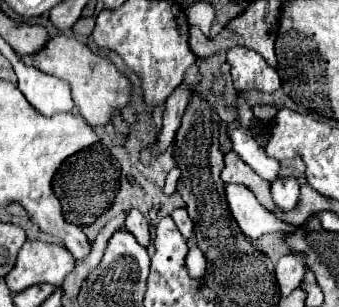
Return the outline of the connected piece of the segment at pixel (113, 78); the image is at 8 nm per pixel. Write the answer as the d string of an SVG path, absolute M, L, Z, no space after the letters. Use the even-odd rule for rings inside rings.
M55 36L43 52L35 56L27 56L23 60L31 60L31 64L39 64L43 72L51 72L53 76L59 76L61 80L67 80L71 84L73 102L79 110L79 114L91 124L91 126L105 126L115 116L115 112L121 112L125 106L129 106L131 100L131 82L125 74L121 74L115 64L99 54L95 54L85 42L77 38L67 36Z

